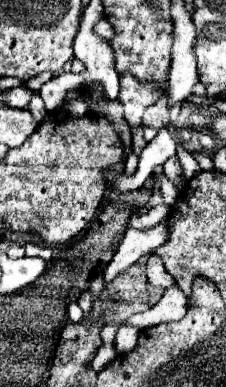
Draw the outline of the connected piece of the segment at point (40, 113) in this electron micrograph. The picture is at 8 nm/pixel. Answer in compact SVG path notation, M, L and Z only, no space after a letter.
M34 94L34 98L30 100L30 106L32 106L32 116L38 120L38 122L42 122L42 120L46 120L48 118L48 112L46 112L46 108L44 108L44 102L42 102L42 98L40 96L36 96Z

